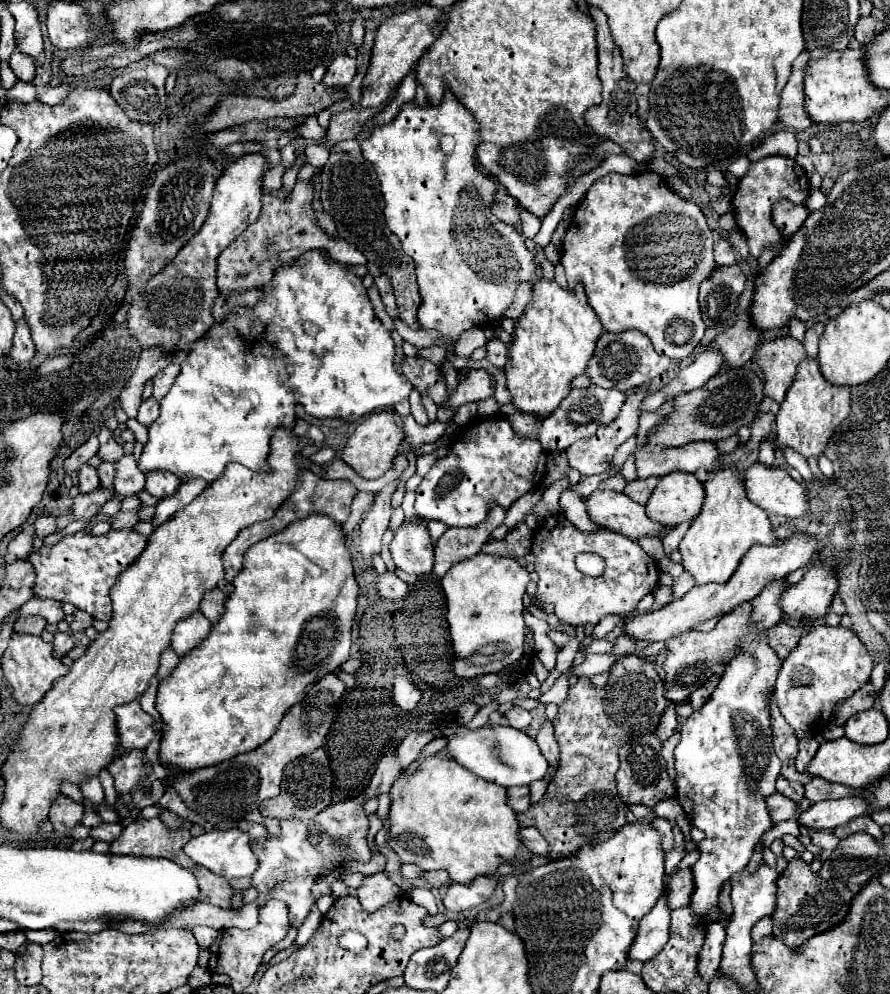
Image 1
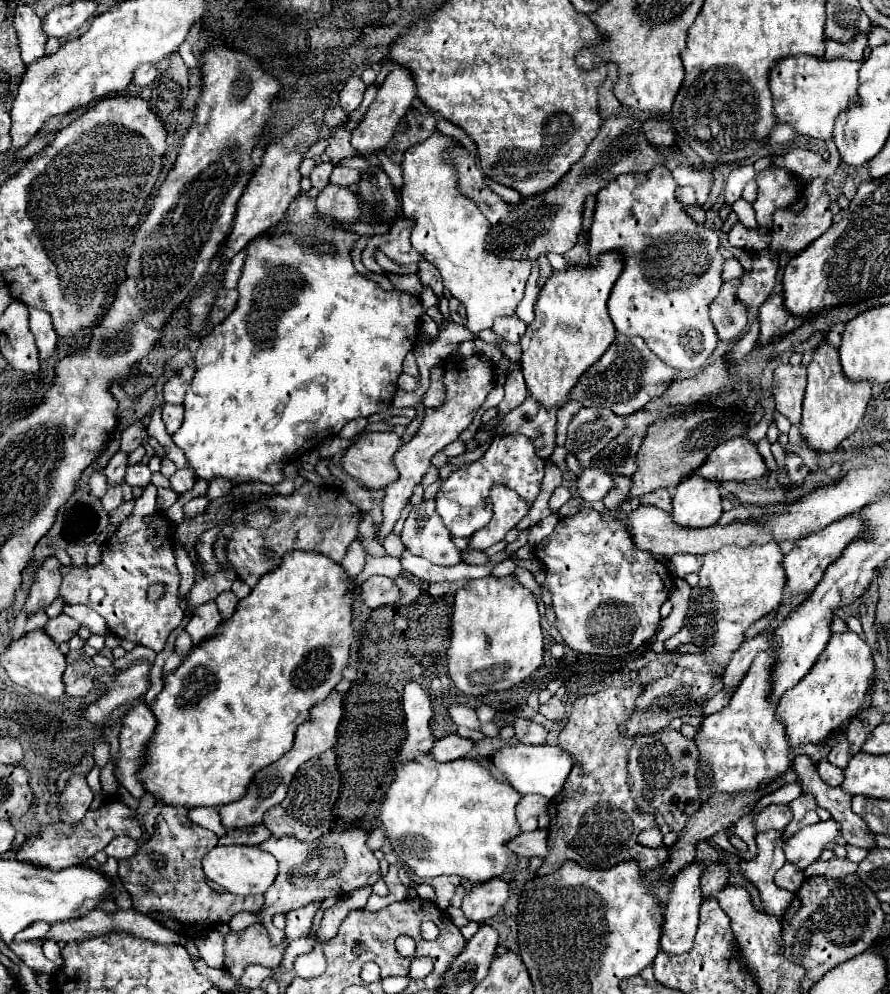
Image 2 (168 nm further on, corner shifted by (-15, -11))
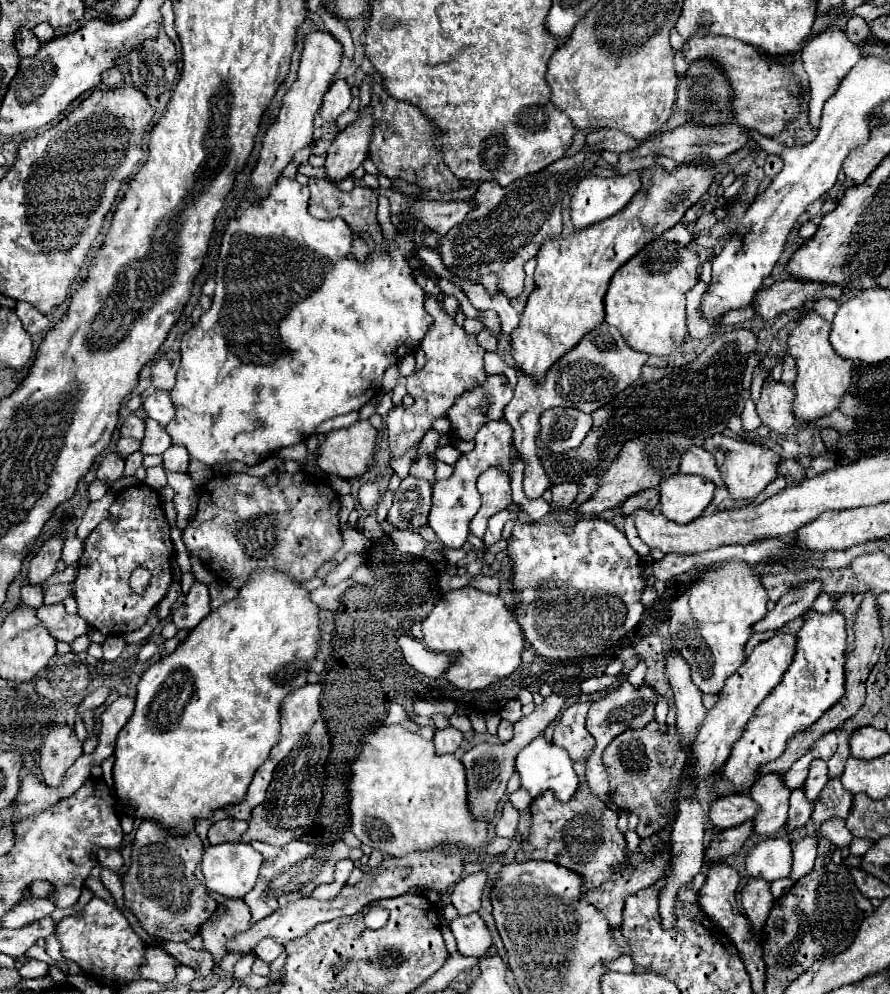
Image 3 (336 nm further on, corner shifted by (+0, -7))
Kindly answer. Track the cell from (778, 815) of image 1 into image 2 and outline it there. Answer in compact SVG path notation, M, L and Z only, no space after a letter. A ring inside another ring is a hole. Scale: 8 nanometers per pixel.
M769 805L765 807L757 817L755 817L755 829L761 833L761 831L769 831L769 829L775 829L775 831L781 831L785 829L789 823L791 823L791 809L789 805Z

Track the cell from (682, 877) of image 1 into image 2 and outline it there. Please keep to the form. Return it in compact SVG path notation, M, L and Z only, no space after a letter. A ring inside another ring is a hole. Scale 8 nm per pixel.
M711 865L705 869L701 877L701 891L703 897L715 897L727 885L727 867Z

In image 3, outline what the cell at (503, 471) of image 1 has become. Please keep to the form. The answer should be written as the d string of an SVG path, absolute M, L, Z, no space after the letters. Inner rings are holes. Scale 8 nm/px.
M490 421L484 425L476 435L476 449L462 455L454 467L454 475L446 481L434 483L434 495L432 495L432 509L428 517L428 525L434 529L436 537L444 543L448 549L460 549L470 535L470 521L480 509L480 495L476 491L476 479L478 475L488 467L500 467L502 471L512 469L510 461L510 443L512 443L512 427L508 421Z

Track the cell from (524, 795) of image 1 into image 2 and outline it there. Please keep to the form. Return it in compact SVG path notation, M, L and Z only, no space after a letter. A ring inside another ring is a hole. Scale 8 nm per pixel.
M525 795L517 803L517 821L523 831L533 831L537 827L537 817L547 811L549 799L539 795Z

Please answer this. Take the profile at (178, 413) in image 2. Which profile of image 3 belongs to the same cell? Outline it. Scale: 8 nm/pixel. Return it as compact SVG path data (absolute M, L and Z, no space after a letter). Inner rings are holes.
M150 391L144 397L144 409L150 419L156 419L160 425L168 425L174 417L174 405L168 397L168 391Z

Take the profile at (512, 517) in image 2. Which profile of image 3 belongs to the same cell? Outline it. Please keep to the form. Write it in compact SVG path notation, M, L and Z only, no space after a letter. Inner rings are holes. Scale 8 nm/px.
M486 469L478 477L478 493L482 495L482 507L470 521L470 531L478 537L484 537L488 519L498 511L510 507L510 477L508 473L500 473L498 469Z

